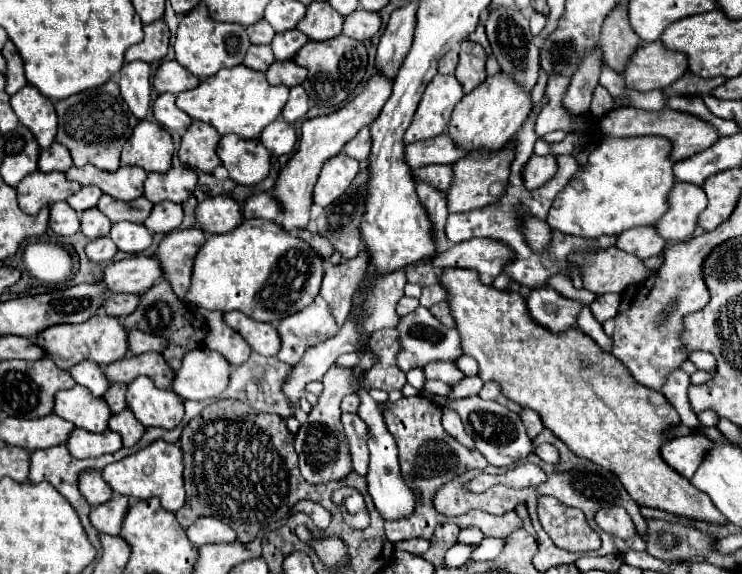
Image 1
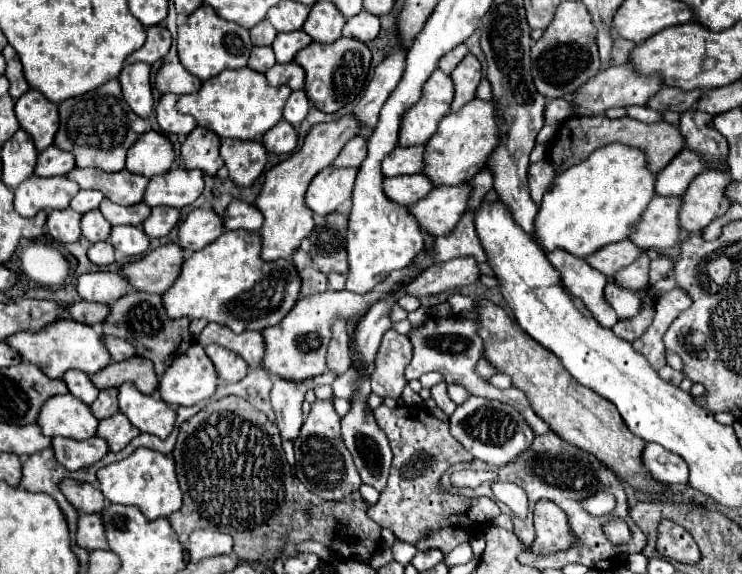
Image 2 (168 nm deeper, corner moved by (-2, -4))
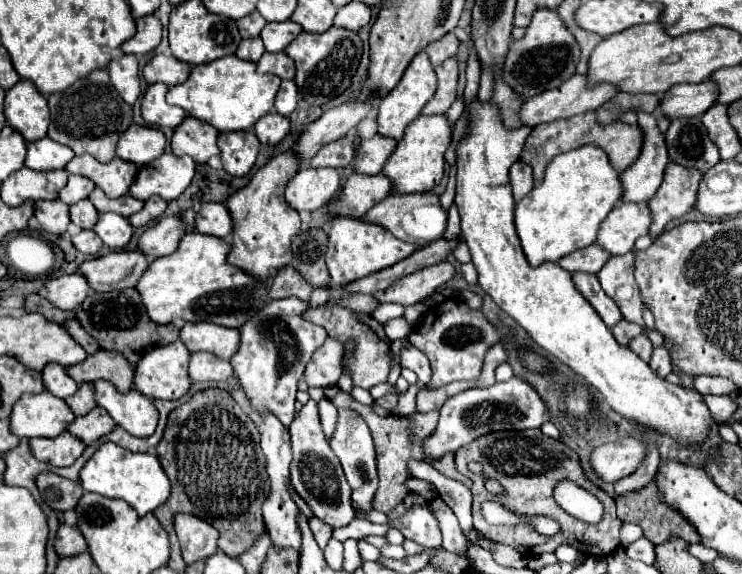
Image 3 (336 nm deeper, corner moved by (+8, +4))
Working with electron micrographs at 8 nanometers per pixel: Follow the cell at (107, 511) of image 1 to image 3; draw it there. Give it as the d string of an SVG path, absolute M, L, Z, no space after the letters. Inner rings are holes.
M60 525L56 539L54 539L54 549L58 553L58 557L74 557L80 555L88 549L84 537L80 537L80 531L76 527L68 527L68 525Z

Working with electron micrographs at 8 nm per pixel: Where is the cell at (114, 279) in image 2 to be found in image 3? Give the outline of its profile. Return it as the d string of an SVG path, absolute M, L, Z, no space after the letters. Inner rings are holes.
M72 273L72 275L48 279L44 283L40 295L44 299L48 299L54 307L58 307L62 311L72 311L80 305L80 301L84 301L88 291L90 291L88 281L84 281L84 277L80 277L80 273Z

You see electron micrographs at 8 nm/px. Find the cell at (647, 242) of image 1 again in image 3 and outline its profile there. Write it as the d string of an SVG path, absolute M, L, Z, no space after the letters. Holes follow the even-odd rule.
M588 245L584 249L578 249L558 261L558 265L568 273L598 273L602 265L608 261L608 253L600 249L600 245Z

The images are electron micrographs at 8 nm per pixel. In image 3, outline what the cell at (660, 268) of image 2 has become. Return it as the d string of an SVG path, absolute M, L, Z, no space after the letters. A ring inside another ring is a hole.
M676 163L666 165L662 185L658 187L656 195L648 201L652 213L652 225L650 225L652 239L656 239L662 233L664 225L670 219L682 217L688 211L692 211L692 201L696 199L700 177L702 175L696 173L696 169L680 167Z

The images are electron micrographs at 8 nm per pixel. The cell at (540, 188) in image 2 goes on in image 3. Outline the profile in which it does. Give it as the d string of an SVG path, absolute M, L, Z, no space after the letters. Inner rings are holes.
M516 161L510 167L510 179L512 179L512 189L514 189L514 201L518 203L522 197L526 197L526 193L534 187L532 181L532 169L528 169L526 163Z

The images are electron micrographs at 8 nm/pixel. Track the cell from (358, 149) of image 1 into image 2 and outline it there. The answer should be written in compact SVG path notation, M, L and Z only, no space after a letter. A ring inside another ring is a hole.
M356 135L344 145L344 149L334 159L332 165L334 167L358 167L364 159L366 159L366 137Z

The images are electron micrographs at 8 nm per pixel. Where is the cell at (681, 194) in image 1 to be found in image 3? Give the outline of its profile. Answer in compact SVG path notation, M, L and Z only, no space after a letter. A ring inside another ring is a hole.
M618 203L600 223L596 243L610 255L624 255L634 249L634 241L648 235L652 215L646 203Z

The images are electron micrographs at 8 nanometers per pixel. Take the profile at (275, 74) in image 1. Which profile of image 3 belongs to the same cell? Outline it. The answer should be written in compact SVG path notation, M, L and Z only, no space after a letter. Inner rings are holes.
M284 51L264 53L262 59L258 61L258 71L278 75L280 79L292 79L294 77L294 61Z

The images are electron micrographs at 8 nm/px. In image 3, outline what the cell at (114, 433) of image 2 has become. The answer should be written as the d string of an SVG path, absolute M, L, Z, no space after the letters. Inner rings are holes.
M94 407L88 415L84 417L76 417L70 425L68 425L68 433L72 433L74 437L82 439L82 443L90 445L94 443L98 437L102 437L102 433L110 433L114 429L114 421L112 417L108 417L108 413L104 413L104 409Z

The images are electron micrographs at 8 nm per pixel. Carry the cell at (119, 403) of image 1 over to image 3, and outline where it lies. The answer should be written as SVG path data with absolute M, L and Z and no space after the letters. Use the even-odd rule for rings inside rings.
M84 383L84 385L78 385L78 391L70 397L66 397L66 405L72 409L72 413L78 417L78 415L86 415L94 405L96 405L96 399L94 399L94 389L92 389L92 383Z

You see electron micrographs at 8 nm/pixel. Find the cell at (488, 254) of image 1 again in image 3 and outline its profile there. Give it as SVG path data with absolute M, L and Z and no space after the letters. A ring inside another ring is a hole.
M446 261L424 267L412 275L406 275L404 279L398 279L388 289L374 293L372 297L378 303L400 303L400 305L414 305L426 297L430 297L438 287L442 287L446 281L450 281L454 275L454 267Z

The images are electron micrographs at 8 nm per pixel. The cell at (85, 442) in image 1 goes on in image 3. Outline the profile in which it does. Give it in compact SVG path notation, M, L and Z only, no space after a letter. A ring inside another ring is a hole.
M68 431L60 433L54 439L38 437L30 441L30 451L38 461L50 463L54 467L70 467L84 451L84 443L76 441Z

